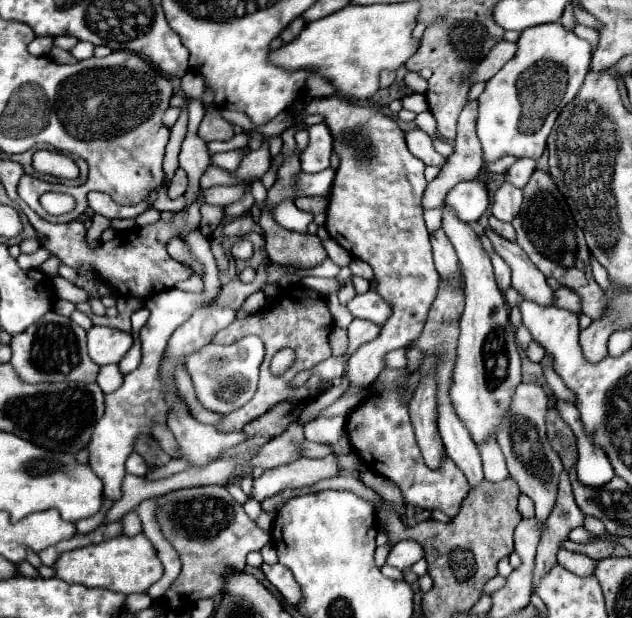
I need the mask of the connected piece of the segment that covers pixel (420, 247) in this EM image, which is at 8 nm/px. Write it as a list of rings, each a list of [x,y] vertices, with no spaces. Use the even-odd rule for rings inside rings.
[[[314,97],[300,113],[294,115],[294,123],[302,121],[306,113],[322,113],[326,117],[324,123],[328,125],[334,137],[334,151],[340,157],[340,167],[336,171],[336,177],[330,189],[326,229],[340,247],[344,247],[358,259],[366,261],[374,269],[374,275],[378,281],[376,289],[392,307],[392,317],[384,323],[380,335],[374,341],[364,343],[348,361],[346,377],[348,377],[350,387],[368,389],[386,367],[386,355],[392,349],[410,347],[420,337],[428,311],[432,307],[432,301],[436,299],[440,275],[434,269],[432,251],[430,251],[430,233],[426,231],[426,225],[422,219],[422,205],[420,205],[422,193],[426,189],[426,179],[424,179],[426,165],[408,151],[404,131],[396,125],[396,121],[372,107],[352,105],[346,97]]]

